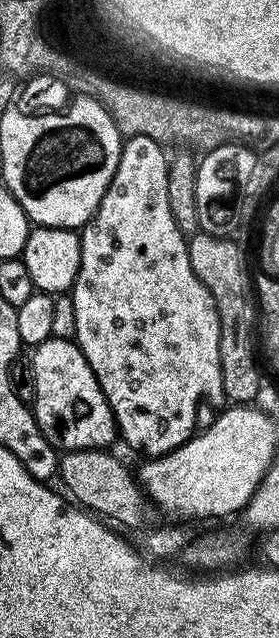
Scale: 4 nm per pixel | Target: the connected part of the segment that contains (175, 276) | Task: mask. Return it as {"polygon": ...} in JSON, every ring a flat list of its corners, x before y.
{"polygon":[[132,136,122,143,120,164,116,164,116,176,112,176,112,184,104,192,98,210,94,217,81,227,80,237,80,268,72,287,72,297,76,308,76,332,74,338,84,352,104,396,114,413,114,424,117,433,134,450,146,454,147,459,159,458,161,454,172,452,180,444,193,438,198,421,196,412,202,401,217,403,217,398,223,397,222,373,220,372,220,316,216,312,216,304,204,288,204,284,192,272,192,264,188,256,188,238,183,234,176,220,172,216,172,204,168,204,168,154,165,154,163,143,152,140,148,136]]}

